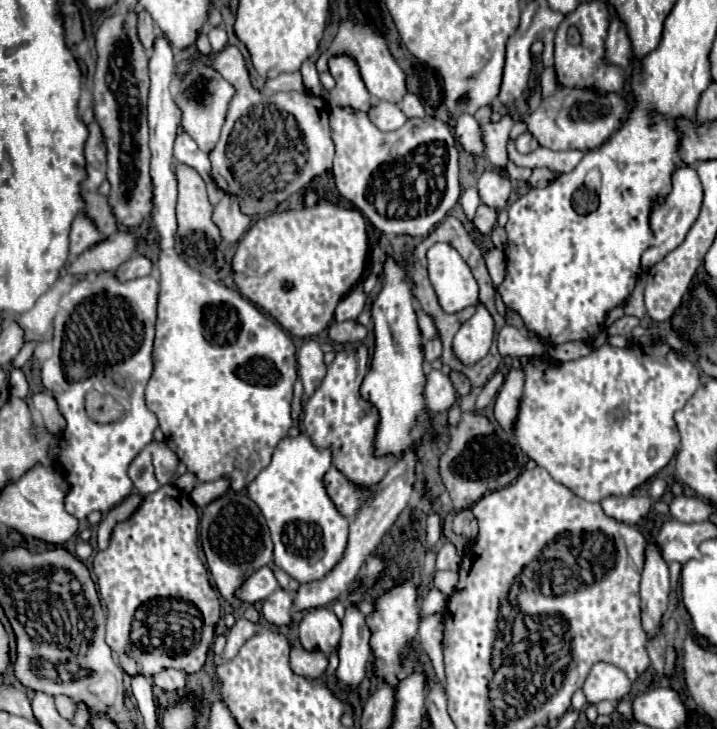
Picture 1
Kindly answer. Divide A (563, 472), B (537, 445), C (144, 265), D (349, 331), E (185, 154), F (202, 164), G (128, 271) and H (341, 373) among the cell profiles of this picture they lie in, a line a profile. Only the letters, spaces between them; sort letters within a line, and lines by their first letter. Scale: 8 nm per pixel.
A B
C G
D
E F
H

